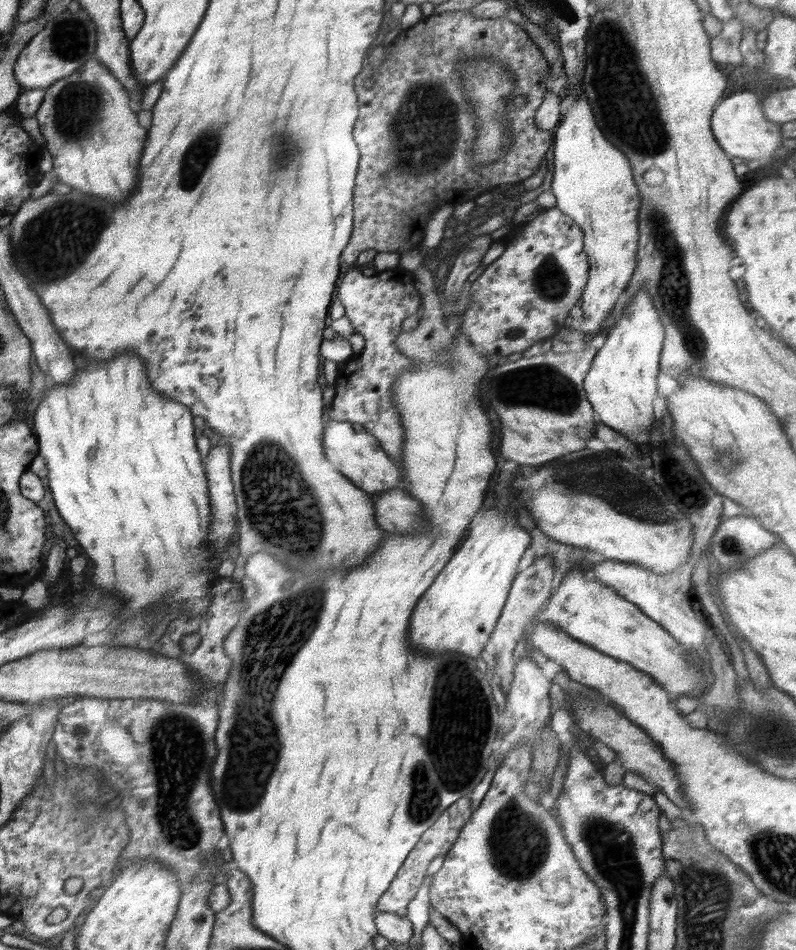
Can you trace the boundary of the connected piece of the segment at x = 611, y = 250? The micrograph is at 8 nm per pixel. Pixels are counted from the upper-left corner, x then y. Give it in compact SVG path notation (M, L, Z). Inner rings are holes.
M582 90L580 98L574 100L568 108L568 114L562 117L554 129L554 172L551 191L556 197L556 208L562 210L584 232L584 252L588 256L588 282L581 296L583 320L575 330L585 332L593 338L600 331L602 321L614 309L618 296L628 287L632 273L636 268L638 256L638 213L641 205L641 196L634 182L632 167L628 158L621 149L612 146L611 142L600 132L598 124L588 104L586 93Z

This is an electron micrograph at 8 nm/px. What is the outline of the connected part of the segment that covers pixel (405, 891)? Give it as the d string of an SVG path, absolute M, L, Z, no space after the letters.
M469 795L464 798L459 798L440 814L438 820L436 820L428 830L424 831L424 834L422 834L420 840L416 843L414 850L409 852L408 858L406 858L402 866L398 869L396 878L392 879L388 889L386 889L380 899L378 899L377 911L405 917L408 904L410 904L414 896L416 896L426 876L428 865L436 856L442 856L442 854L446 854L448 850L452 848L452 844L456 842L456 838L458 838L462 826L470 820L472 813L471 796Z

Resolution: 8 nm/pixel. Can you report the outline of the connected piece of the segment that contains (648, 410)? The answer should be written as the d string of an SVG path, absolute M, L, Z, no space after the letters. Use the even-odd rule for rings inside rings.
M642 287L623 309L595 354L583 380L583 388L596 418L629 440L640 440L653 428L657 375L664 340L664 327L652 297Z

